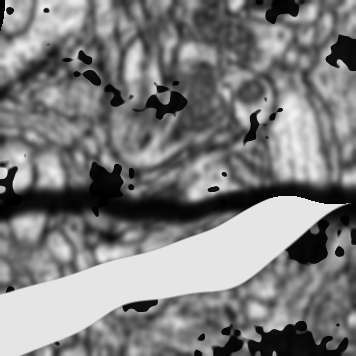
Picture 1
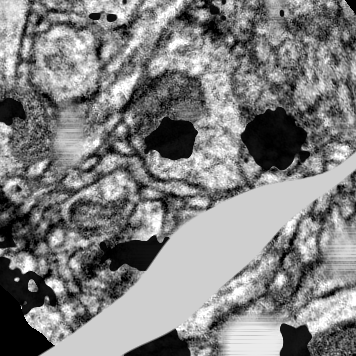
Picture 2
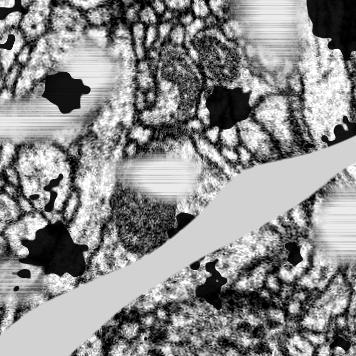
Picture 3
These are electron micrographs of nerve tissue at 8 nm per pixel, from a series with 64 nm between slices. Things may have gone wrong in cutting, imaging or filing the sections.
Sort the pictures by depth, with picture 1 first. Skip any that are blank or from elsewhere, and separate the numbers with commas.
1, 3, 2

